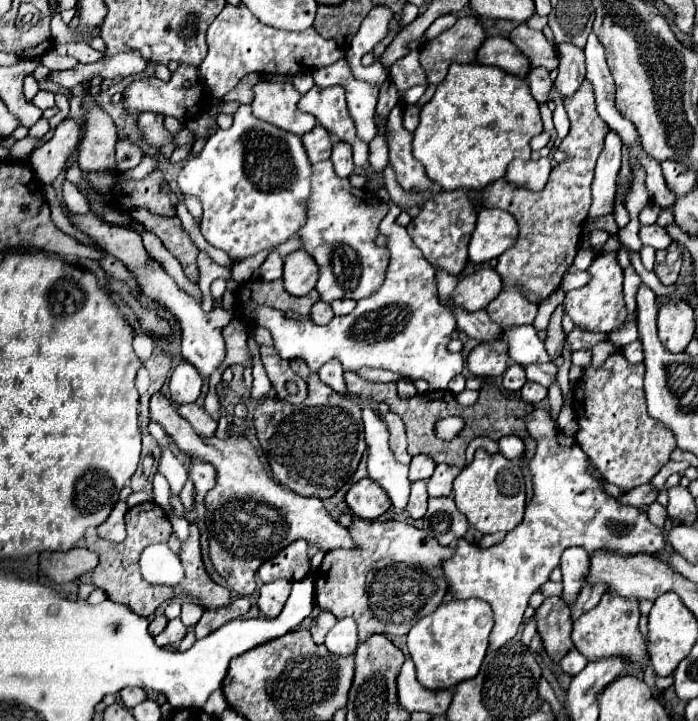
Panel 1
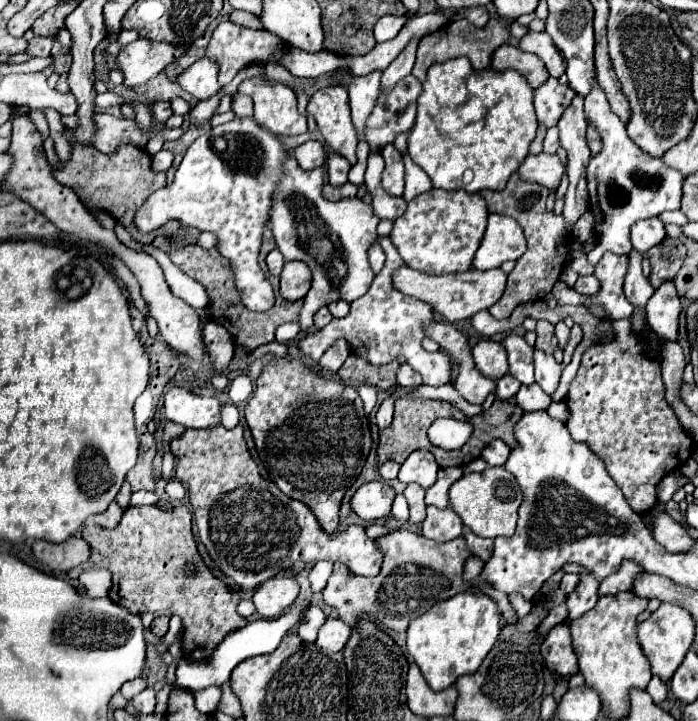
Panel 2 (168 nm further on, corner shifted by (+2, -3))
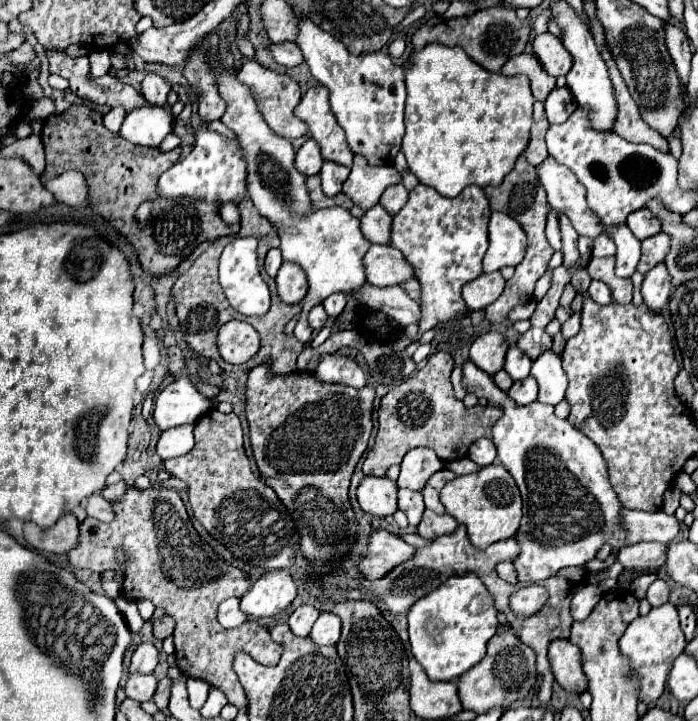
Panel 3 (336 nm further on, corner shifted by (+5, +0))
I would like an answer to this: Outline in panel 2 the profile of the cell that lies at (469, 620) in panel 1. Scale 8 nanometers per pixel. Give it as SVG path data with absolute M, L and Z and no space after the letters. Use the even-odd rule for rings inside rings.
M461 592L453 598L437 602L431 610L427 610L427 614L411 622L407 630L407 650L433 690L453 686L459 676L473 674L481 666L501 632L501 614L495 606L497 604L487 594Z

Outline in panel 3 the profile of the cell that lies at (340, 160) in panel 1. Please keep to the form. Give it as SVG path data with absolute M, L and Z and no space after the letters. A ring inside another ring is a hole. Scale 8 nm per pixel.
M324 161L322 165L322 171L320 171L320 177L322 177L322 191L332 197L336 193L342 191L342 185L348 177L350 169L344 167L344 165L338 165L334 161Z

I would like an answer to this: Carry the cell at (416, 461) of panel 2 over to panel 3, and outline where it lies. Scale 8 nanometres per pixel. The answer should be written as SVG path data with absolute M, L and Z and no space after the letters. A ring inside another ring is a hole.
M416 447L404 455L400 465L400 477L396 483L398 487L420 491L426 485L426 481L440 469L444 469L444 463L434 455L432 449Z

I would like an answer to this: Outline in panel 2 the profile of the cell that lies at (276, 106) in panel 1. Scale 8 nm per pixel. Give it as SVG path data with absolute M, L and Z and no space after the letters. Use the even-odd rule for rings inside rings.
M249 78L239 84L239 92L253 98L253 120L269 132L285 136L307 132L307 118L299 114L297 96L287 84Z

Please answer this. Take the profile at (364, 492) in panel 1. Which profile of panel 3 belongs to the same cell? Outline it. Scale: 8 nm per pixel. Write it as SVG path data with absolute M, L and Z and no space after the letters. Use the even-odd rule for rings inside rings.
M364 477L358 485L356 495L364 513L386 517L398 509L396 491L396 483L386 477Z

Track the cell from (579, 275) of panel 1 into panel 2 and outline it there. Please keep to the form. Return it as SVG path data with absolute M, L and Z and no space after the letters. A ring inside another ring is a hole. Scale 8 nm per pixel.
M583 276L583 278L577 280L575 290L577 290L579 294L587 294L587 296L597 294L597 292L599 292L599 280L597 280L595 276Z

